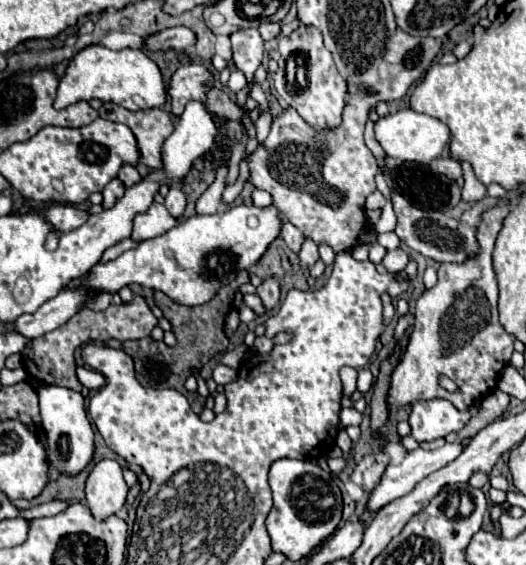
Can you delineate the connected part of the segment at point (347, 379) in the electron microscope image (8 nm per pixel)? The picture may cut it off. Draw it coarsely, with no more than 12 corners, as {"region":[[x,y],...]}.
{"region":[[344,366],[340,370],[343,395],[356,390],[358,372]]}

